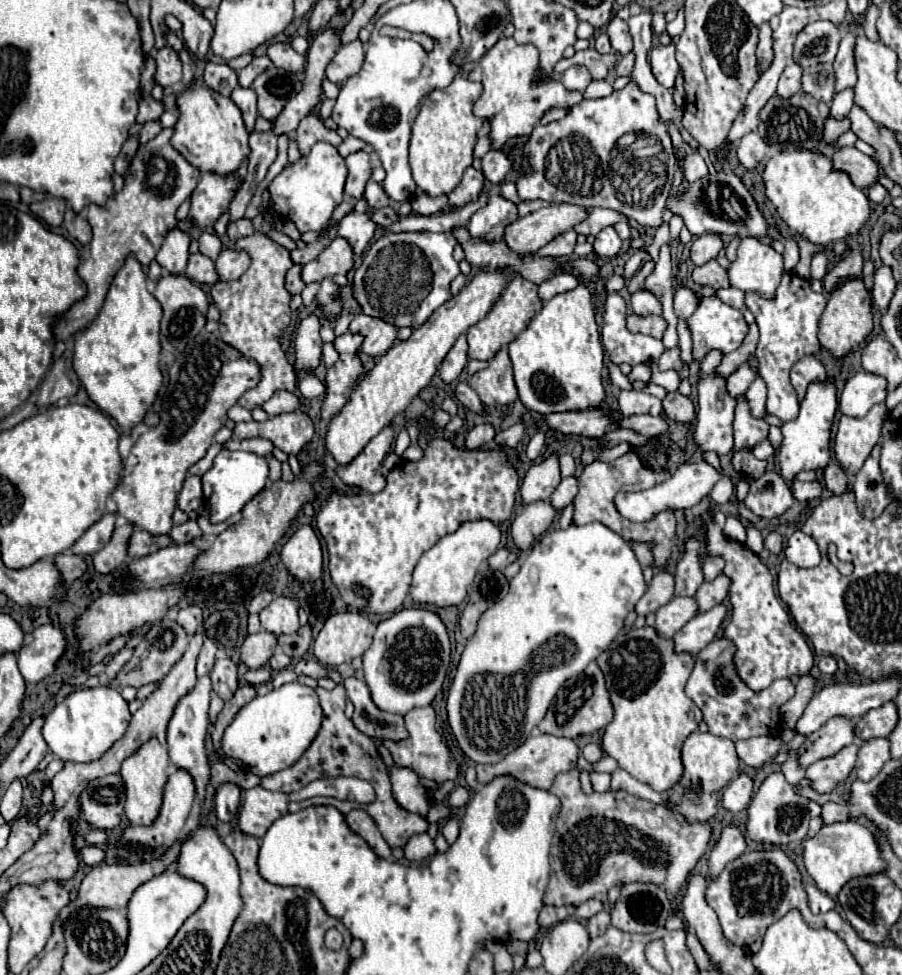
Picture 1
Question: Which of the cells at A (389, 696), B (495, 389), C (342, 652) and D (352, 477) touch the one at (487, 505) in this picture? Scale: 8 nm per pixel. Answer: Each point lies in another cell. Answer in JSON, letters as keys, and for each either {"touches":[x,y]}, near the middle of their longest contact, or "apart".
{"A":{"touches":[399,609]},"B":"apart","C":{"touches":[359,611]},"D":{"touches":[379,491]}}

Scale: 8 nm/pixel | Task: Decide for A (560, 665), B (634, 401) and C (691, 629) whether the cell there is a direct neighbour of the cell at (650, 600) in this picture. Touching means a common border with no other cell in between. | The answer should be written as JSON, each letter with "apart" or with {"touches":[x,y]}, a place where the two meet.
{"A":{"touches":[640,598]},"B":"apart","C":"apart"}

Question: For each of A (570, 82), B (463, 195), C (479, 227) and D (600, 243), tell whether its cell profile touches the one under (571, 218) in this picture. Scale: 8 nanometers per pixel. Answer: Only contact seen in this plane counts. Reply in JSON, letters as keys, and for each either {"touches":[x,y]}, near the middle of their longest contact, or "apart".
{"A":"apart","B":"apart","C":{"touches":[507,225]},"D":"apart"}

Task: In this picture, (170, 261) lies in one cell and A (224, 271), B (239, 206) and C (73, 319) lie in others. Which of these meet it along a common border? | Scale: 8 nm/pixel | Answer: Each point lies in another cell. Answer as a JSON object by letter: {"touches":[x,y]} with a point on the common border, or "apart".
{"A":"apart","B":"apart","C":{"touches":[162,243]}}

